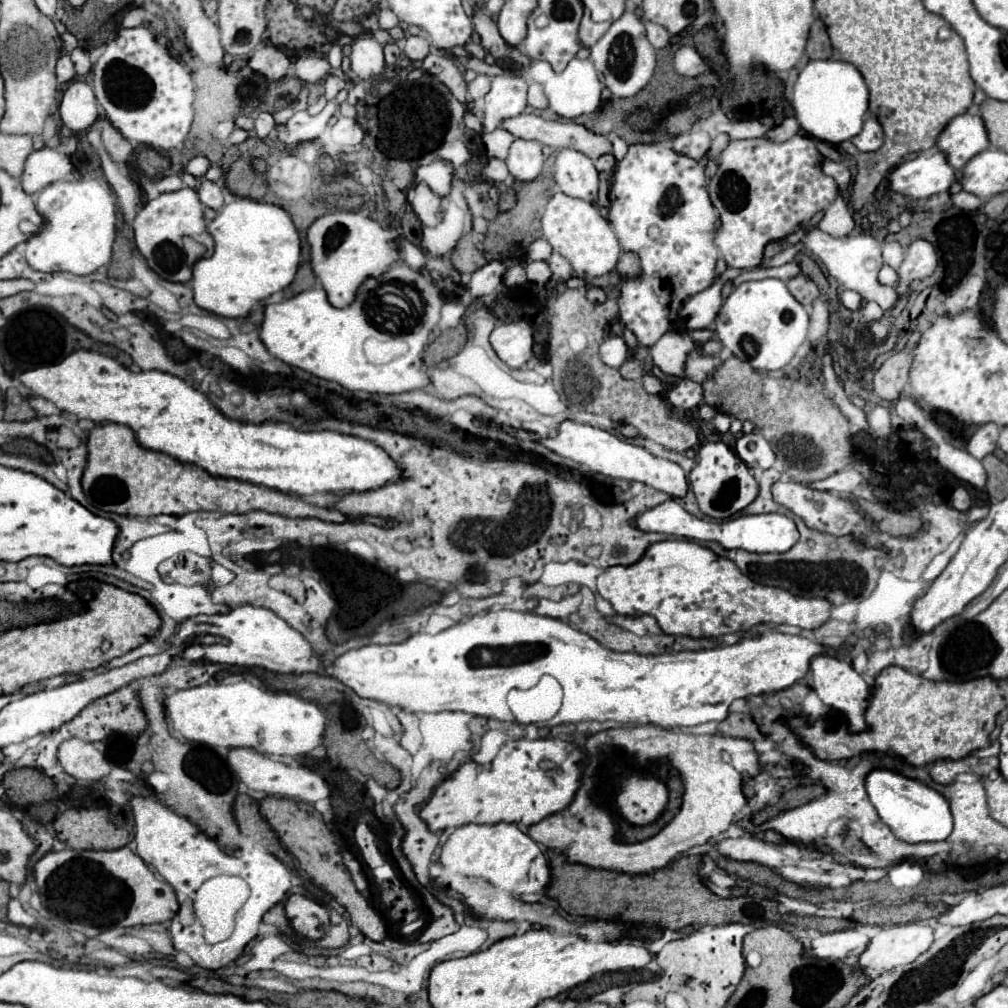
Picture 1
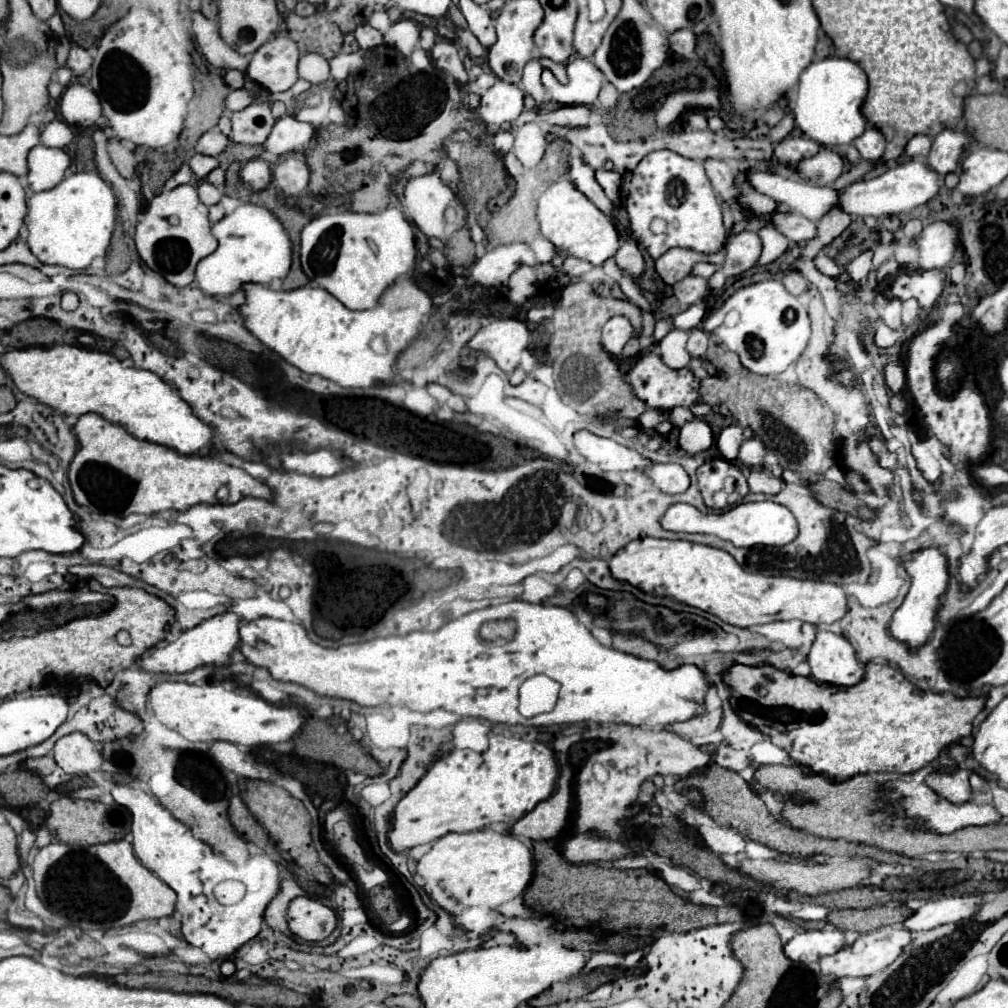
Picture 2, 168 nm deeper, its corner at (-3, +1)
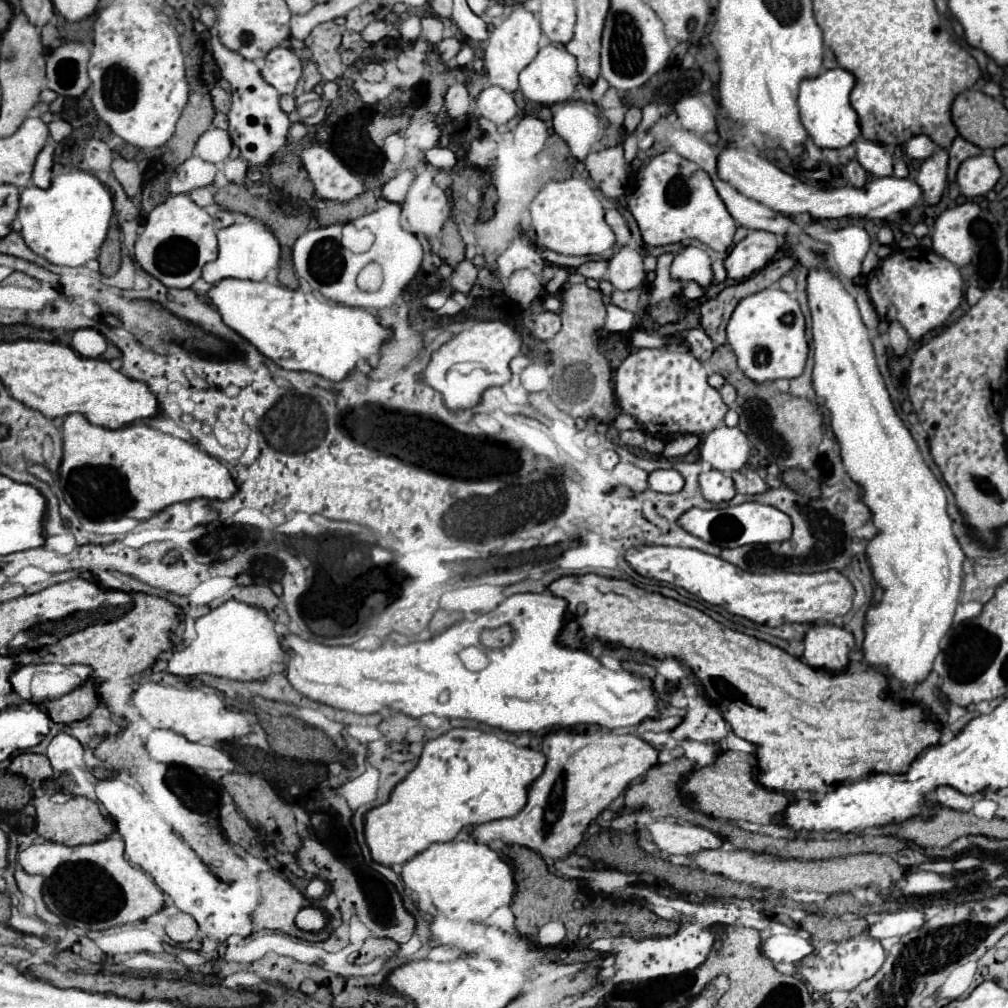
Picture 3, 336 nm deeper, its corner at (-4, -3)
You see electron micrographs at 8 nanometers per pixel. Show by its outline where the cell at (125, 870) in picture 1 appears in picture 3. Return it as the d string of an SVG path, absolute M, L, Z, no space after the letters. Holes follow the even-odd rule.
M119 836L73 848L45 842L19 852L19 864L27 874L45 878L43 900L49 910L85 922L89 930L107 930L145 920L165 906L165 896L159 886L141 868L131 866L123 852L125 842Z

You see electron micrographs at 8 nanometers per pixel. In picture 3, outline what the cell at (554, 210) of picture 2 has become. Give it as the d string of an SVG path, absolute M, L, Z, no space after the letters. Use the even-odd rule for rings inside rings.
M583 178L549 182L531 202L531 220L539 246L565 256L595 256L615 248L615 234L603 218L603 204L591 184Z

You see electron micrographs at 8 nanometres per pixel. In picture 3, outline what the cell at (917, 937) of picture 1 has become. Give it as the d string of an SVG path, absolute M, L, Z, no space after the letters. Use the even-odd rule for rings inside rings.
M867 932L859 934L845 942L829 942L821 946L815 954L807 956L807 960L801 960L797 964L797 972L805 978L807 984L811 984L817 992L833 992L833 990L853 990L863 980L869 980L875 976L883 962L887 958L887 952L883 950L883 944L875 938L871 938Z

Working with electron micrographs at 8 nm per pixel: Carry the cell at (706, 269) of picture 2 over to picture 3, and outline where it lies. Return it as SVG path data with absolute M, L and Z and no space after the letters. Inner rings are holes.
M673 150L663 152L651 158L643 170L639 170L635 188L627 196L627 204L633 218L637 220L645 244L667 246L690 240L685 246L685 252L675 254L670 268L673 279L680 280L683 284L687 280L695 280L701 286L711 284L711 265L717 259L726 257L729 246L733 244L735 222L727 212L723 200L719 198L707 172Z

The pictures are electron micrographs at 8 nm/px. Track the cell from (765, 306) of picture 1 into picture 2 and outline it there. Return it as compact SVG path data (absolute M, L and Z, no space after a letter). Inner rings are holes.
M764 280L736 290L720 310L708 318L712 334L740 356L744 368L754 374L780 374L800 358L810 340L810 318L806 308L778 280ZM736 312L736 322L726 322L726 314Z

